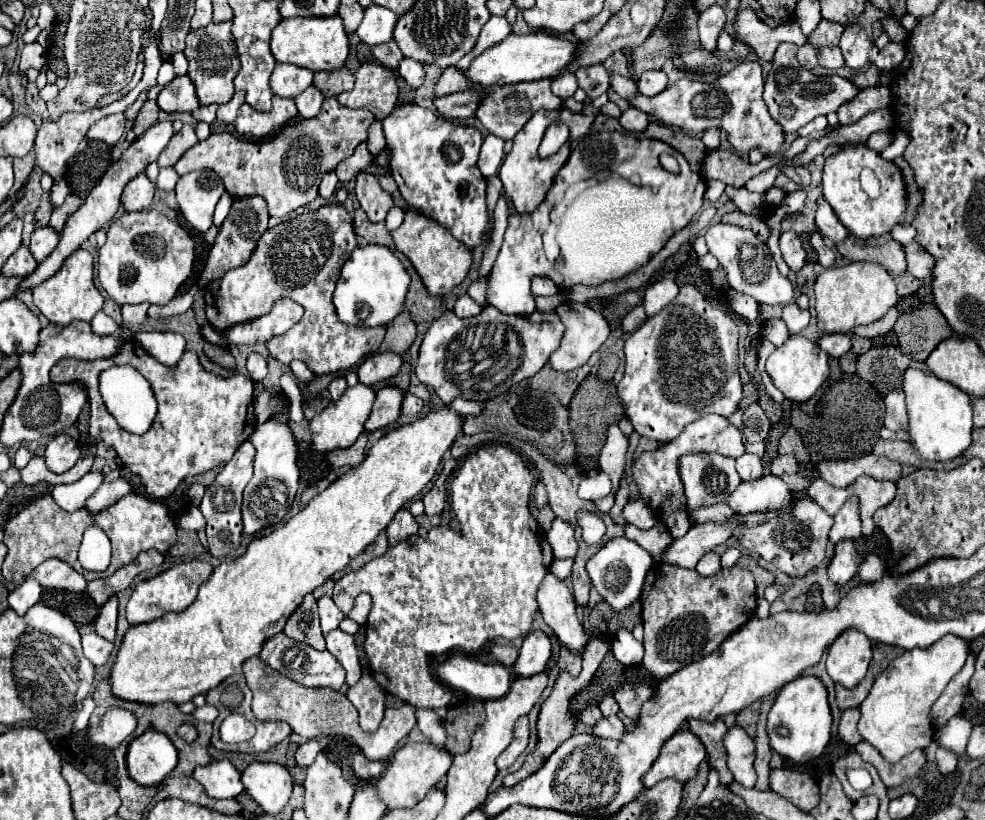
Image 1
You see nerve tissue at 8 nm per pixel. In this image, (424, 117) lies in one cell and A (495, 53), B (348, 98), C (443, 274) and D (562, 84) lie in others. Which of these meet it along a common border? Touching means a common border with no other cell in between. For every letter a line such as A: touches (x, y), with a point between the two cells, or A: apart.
A: apart
B: touches (390, 112)
C: touches (444, 227)
D: apart

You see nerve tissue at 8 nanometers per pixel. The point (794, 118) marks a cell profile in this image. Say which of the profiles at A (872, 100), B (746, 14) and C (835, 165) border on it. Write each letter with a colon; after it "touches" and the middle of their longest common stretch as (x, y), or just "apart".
A: touches (849, 100)
B: touches (782, 42)
C: apart

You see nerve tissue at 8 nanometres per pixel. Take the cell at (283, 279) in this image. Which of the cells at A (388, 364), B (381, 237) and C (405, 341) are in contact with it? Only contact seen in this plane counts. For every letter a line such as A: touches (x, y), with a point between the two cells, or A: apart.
A: touches (370, 354)
B: touches (354, 230)
C: touches (384, 338)

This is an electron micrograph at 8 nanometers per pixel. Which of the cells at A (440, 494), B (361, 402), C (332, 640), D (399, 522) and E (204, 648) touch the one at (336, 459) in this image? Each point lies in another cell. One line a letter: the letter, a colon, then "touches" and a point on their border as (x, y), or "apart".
A: apart
B: touches (348, 446)
C: apart
D: apart
E: touches (359, 463)

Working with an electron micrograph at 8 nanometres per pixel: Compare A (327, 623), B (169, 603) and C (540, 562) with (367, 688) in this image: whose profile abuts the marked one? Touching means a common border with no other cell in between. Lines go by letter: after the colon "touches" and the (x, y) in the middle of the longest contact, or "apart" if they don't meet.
A: apart
B: apart
C: touches (376, 680)

